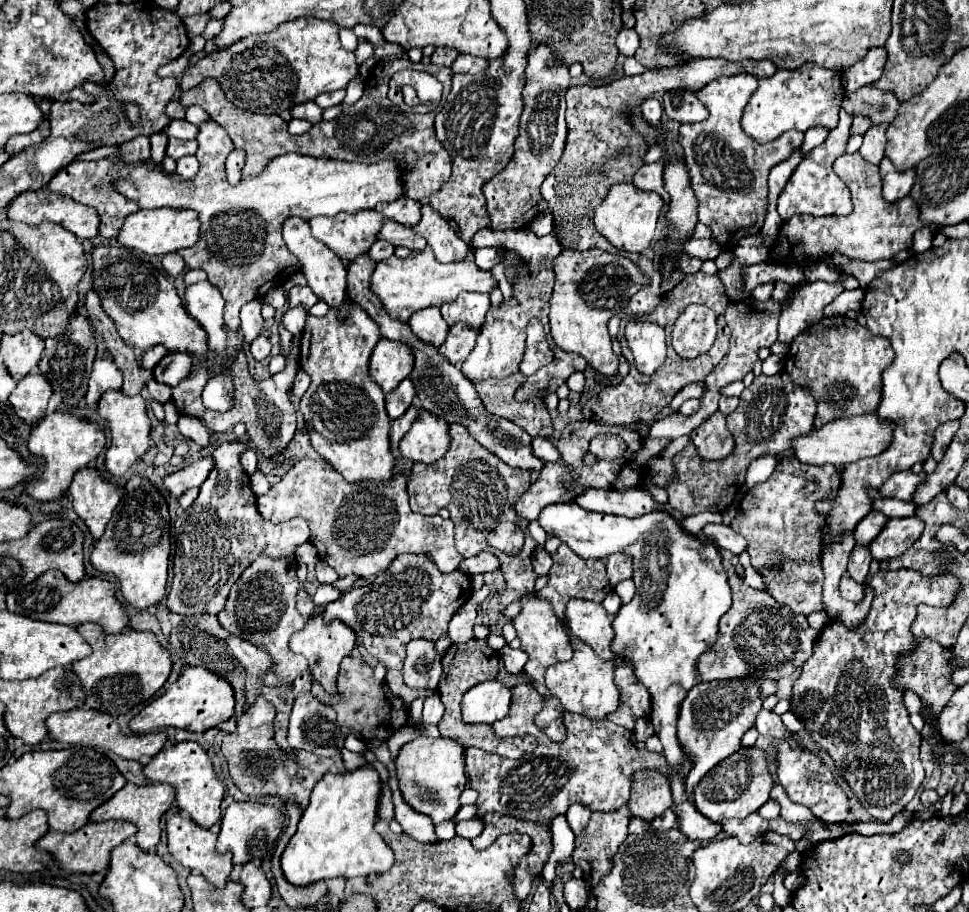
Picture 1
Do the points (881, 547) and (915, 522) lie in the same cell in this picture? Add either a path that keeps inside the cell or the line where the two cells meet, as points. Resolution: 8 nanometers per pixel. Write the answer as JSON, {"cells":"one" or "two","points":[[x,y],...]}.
{"cells":"one","points":[[881,539],[900,525]]}

